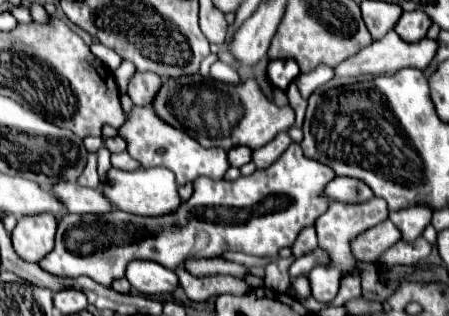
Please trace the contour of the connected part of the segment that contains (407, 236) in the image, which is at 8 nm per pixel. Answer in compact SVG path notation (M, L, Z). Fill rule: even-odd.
M411 206L411 210L389 214L389 220L399 228L403 242L413 242L429 226L431 210L427 210L425 206Z

